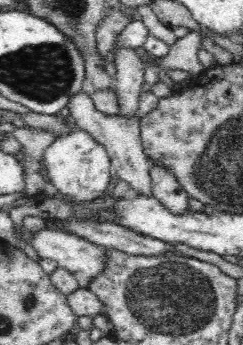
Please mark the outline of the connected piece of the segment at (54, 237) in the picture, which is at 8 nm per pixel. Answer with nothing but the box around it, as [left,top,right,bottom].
[27,228,106,289]

